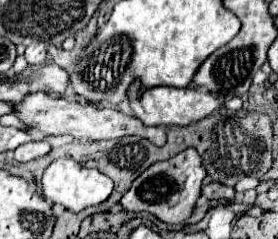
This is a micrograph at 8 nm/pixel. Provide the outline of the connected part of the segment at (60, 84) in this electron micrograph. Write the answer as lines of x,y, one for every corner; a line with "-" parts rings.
47,65
37,69
31,75
19,75
17,79
25,79
31,83
31,91
51,91
65,95
69,87
69,73
57,65

